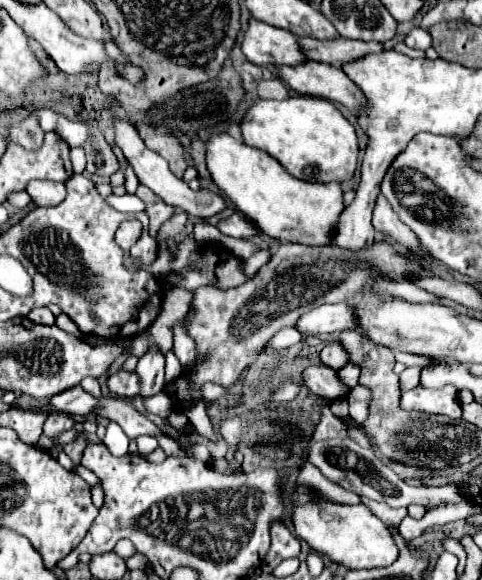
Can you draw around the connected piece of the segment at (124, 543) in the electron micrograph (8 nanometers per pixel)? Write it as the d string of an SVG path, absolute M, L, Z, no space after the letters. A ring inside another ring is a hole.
M128 539L118 541L118 543L116 543L116 547L114 547L114 551L116 551L116 555L120 555L122 559L128 559L128 557L132 557L132 555L136 553L134 545L132 545Z

